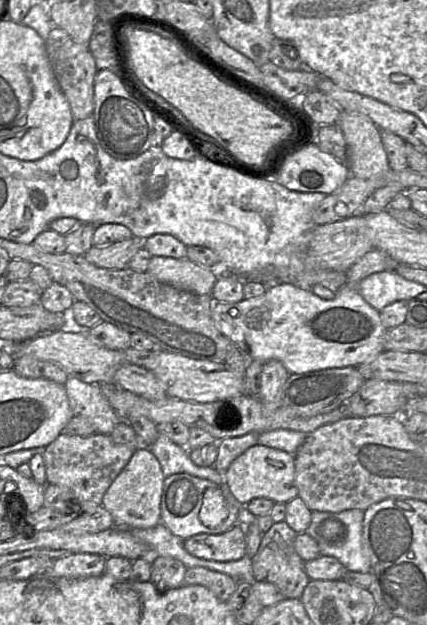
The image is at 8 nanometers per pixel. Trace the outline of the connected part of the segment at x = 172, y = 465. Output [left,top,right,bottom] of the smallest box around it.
[149,428,225,485]

